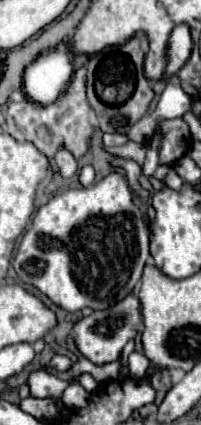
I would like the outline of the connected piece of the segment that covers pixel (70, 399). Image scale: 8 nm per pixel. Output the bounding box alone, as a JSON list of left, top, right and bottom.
[62,384,88,408]

